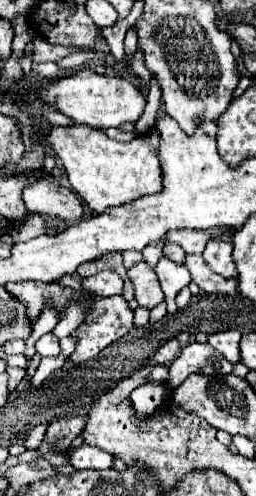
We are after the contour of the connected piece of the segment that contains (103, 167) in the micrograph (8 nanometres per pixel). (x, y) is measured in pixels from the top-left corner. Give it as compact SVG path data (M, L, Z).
M69 126L53 128L47 136L53 152L63 160L71 188L89 204L97 214L109 206L121 206L147 194L159 194L163 190L163 172L157 158L157 144L161 136L157 130L141 134L131 142L111 140L103 130L91 126Z

